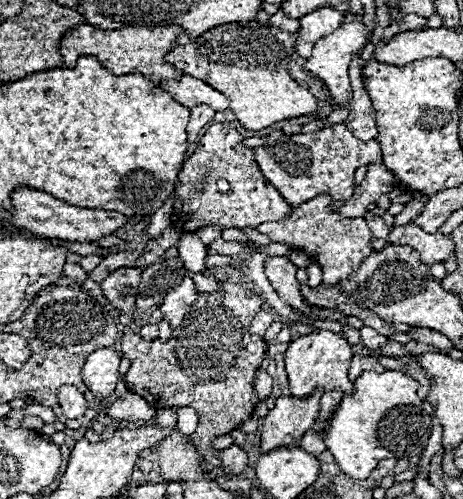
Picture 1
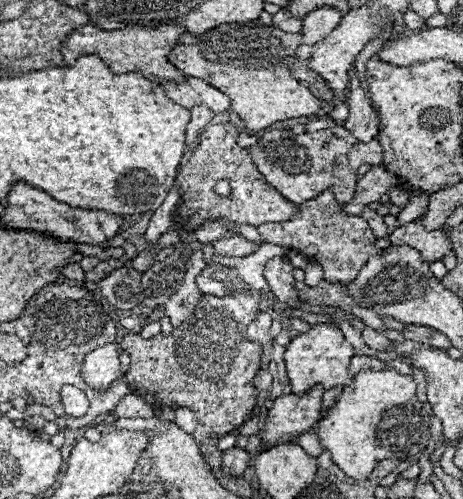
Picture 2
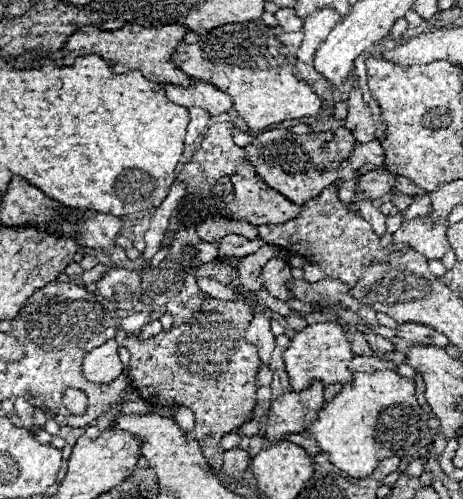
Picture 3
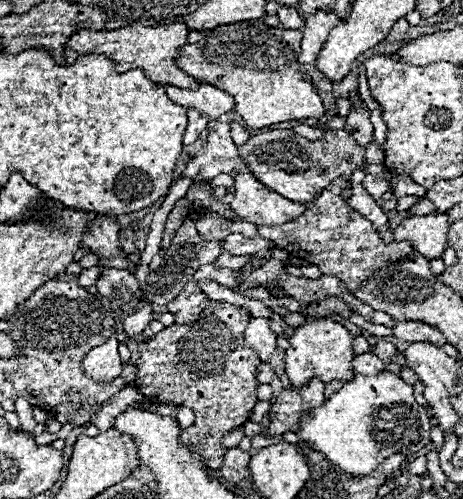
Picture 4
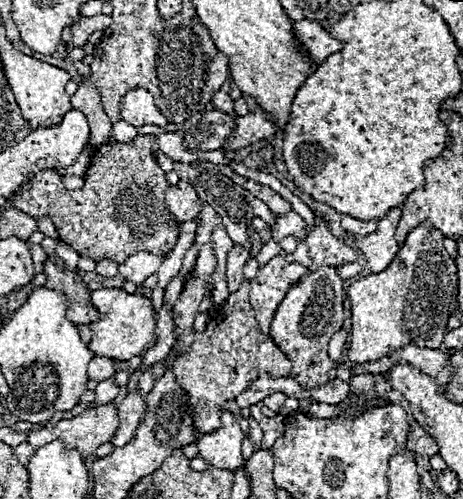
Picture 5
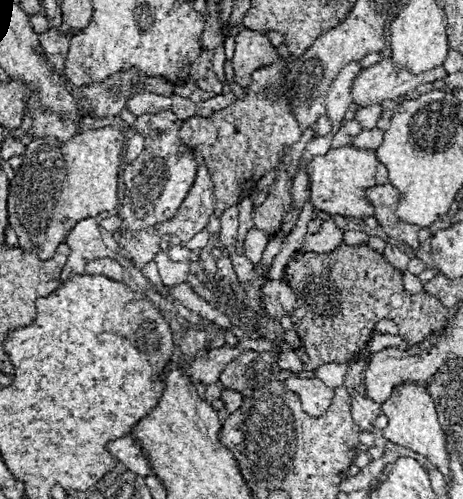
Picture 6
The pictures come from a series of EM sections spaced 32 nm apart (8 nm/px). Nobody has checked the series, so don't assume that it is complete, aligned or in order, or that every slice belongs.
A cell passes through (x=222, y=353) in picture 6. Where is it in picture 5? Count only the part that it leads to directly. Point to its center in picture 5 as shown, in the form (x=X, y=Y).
(x=258, y=125)

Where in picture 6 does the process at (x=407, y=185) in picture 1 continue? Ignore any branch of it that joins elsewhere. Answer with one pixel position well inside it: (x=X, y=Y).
(x=132, y=26)

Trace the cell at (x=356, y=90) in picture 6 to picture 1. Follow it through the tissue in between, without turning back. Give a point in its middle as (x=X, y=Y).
(x=453, y=389)

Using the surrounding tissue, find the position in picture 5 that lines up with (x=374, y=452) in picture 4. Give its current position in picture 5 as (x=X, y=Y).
(x=12, y=363)

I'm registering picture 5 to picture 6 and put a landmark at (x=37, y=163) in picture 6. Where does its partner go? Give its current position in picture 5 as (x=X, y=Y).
(x=431, y=324)

